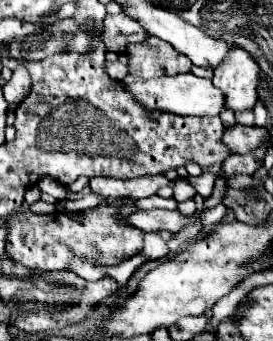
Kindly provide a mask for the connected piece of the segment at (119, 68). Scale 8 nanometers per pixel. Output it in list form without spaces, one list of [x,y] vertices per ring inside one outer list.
[[[121,59],[121,61],[117,61],[117,63],[107,63],[107,73],[109,73],[115,81],[123,81],[123,77],[129,73],[127,61]]]

